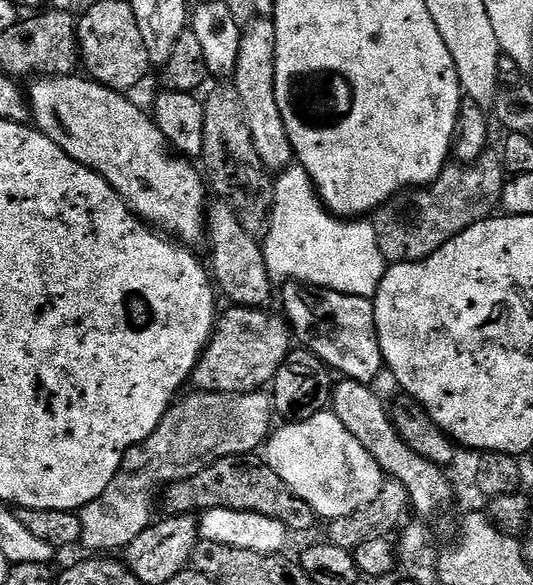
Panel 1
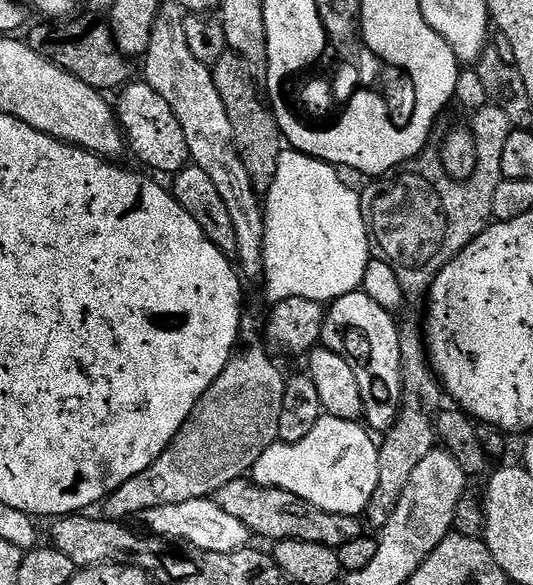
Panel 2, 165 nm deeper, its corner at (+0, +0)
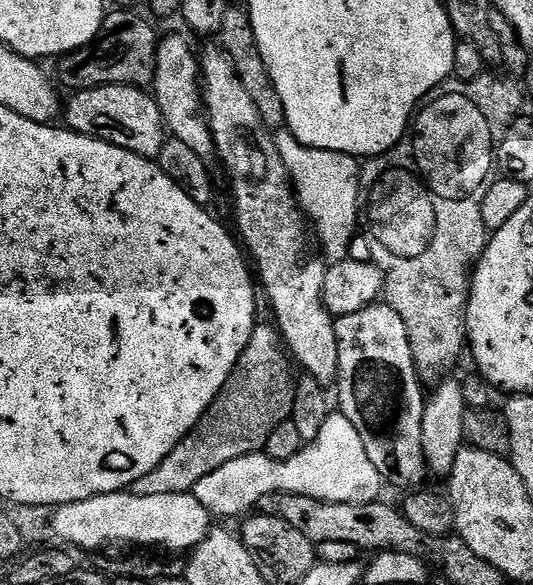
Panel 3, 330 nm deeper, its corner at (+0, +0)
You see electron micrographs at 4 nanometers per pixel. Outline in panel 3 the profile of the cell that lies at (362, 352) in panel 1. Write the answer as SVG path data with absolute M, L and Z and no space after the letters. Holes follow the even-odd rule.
M377 302L354 314L339 317L335 325L340 359L339 411L343 412L346 418L350 418L350 422L354 422L354 430L358 430L366 446L366 452L370 454L374 470L378 470L378 474L385 482L391 487L393 484L396 488L408 488L404 490L412 490L423 485L420 483L424 480L424 472L426 473L422 442L426 388L416 372L416 363L410 350L410 338L406 334L406 326L402 326L402 318L398 318L398 314L388 303Z

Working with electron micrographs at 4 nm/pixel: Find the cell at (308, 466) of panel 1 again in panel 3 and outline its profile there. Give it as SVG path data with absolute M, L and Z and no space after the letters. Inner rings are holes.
M336 410L322 426L317 440L305 443L295 456L288 460L276 460L264 452L243 456L222 466L205 480L199 480L194 494L213 517L220 518L243 517L255 509L252 507L256 503L257 507L268 497L282 492L302 494L335 504L375 504L381 499L383 488L386 488L386 482L378 470L374 470L374 462L370 462L370 454L366 452L358 430L354 430L354 422Z

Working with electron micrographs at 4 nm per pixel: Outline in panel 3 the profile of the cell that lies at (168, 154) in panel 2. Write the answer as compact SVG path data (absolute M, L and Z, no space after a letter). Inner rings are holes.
M102 84L99 88L77 91L73 96L76 97L66 104L66 124L71 131L92 136L122 150L130 150L148 160L156 160L162 154L166 143L166 125L151 91L130 84Z

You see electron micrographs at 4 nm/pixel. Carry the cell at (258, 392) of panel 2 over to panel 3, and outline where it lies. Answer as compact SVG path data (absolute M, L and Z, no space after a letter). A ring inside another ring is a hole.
M268 324L257 326L246 350L236 363L236 371L209 408L207 416L177 444L160 467L132 484L132 495L192 492L199 480L205 480L222 466L243 456L264 452L269 440L285 427L284 423L287 425L291 421L298 383L298 376L292 373L292 368L294 364L281 333Z

